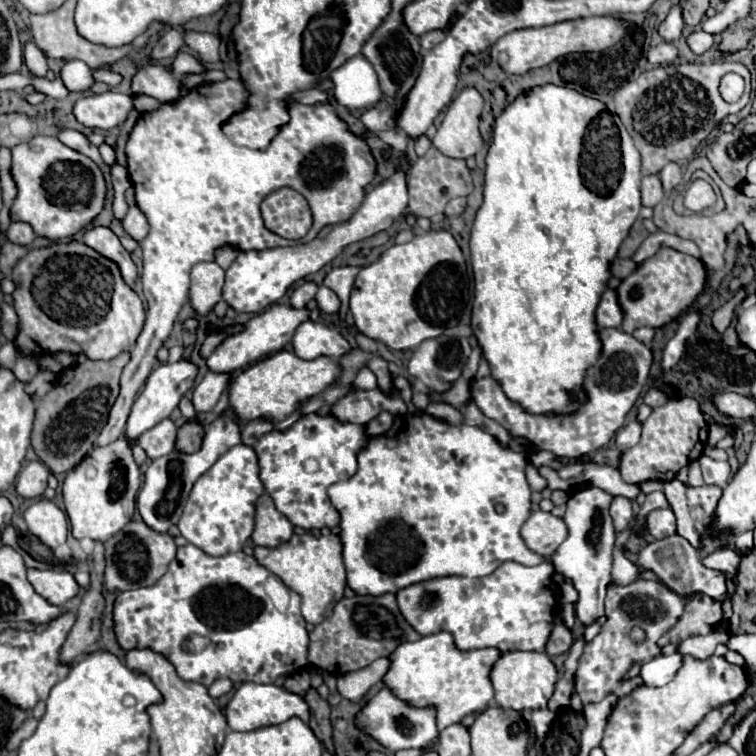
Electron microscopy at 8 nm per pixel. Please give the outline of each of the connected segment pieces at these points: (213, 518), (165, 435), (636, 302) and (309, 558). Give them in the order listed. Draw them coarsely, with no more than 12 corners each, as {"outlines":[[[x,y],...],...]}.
{"outlines":[[[230,448],[194,484],[180,534],[210,556],[242,550],[264,484]],[[170,418],[140,436],[150,460],[170,454],[176,424]],[[660,248],[616,288],[622,330],[660,328],[696,302],[700,260]],[[294,534],[254,558],[320,624],[346,586],[336,534]]]}

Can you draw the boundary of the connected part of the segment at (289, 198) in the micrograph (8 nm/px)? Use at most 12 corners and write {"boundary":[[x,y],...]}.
{"boundary":[[278,188],[260,204],[266,228],[282,238],[310,230],[300,192]]}

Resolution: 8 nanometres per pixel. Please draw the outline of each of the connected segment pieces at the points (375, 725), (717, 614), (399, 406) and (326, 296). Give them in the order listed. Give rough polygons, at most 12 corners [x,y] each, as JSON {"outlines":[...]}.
{"outlines":[[[380,688],[356,726],[384,748],[438,742],[434,708]],[[694,594],[660,646],[704,636],[722,622],[722,606]],[[358,390],[328,408],[342,422],[366,424],[382,410],[402,412],[400,396]],[[320,286],[316,294],[318,308],[334,314],[340,308],[338,296]]]}

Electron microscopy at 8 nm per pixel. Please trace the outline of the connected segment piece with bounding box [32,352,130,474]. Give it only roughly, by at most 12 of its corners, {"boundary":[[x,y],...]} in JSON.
{"boundary":[[128,352],[70,366],[36,402],[32,448],[54,474],[92,448]]}

